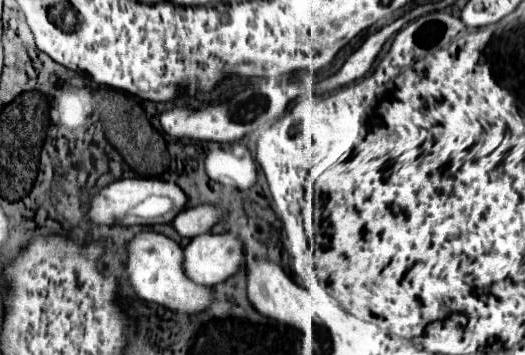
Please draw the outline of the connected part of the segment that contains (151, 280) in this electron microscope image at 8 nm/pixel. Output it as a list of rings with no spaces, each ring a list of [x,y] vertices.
[[[137,232],[125,244],[125,258],[121,258],[125,266],[125,280],[139,298],[157,302],[175,312],[195,314],[211,304],[211,290],[207,286],[191,282],[181,270],[181,260],[183,260],[181,246],[171,238],[155,232]]]

